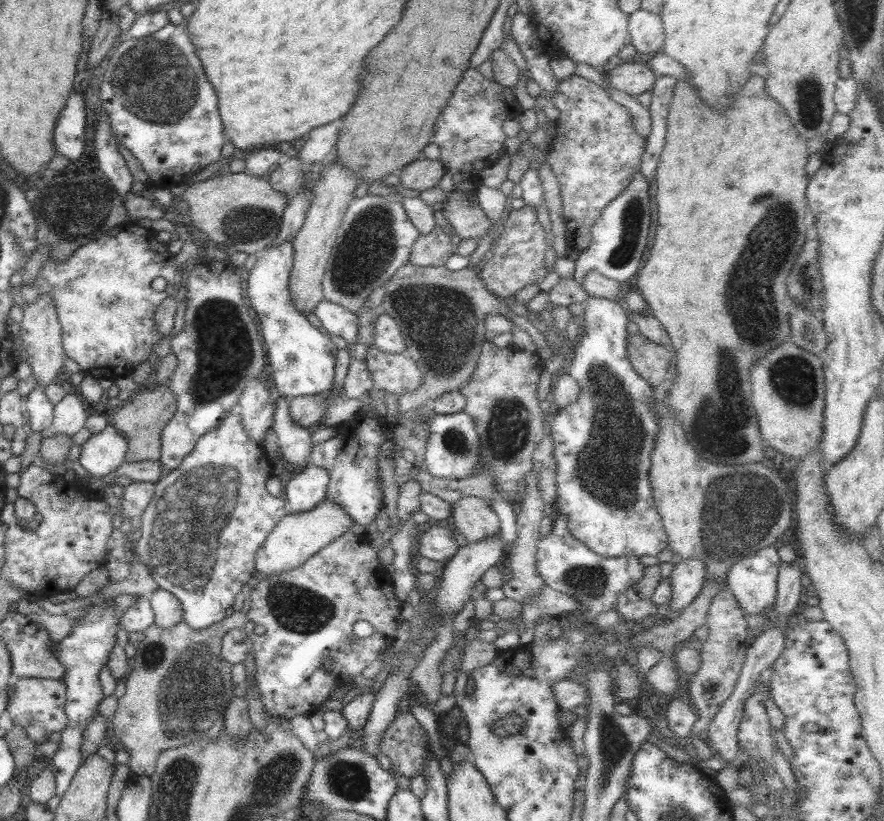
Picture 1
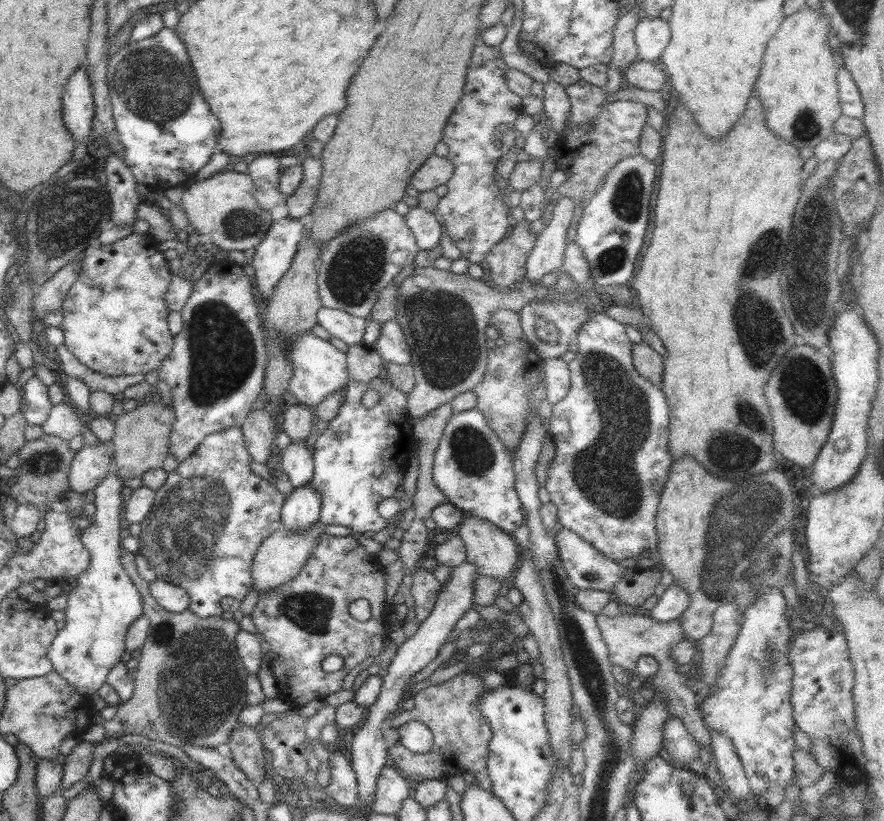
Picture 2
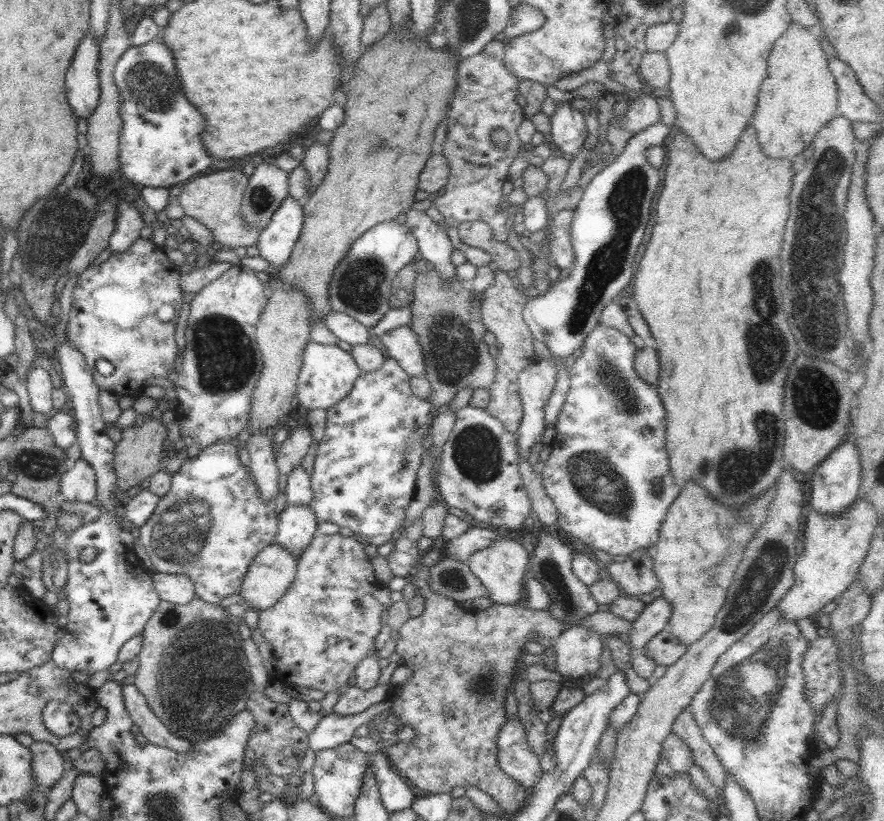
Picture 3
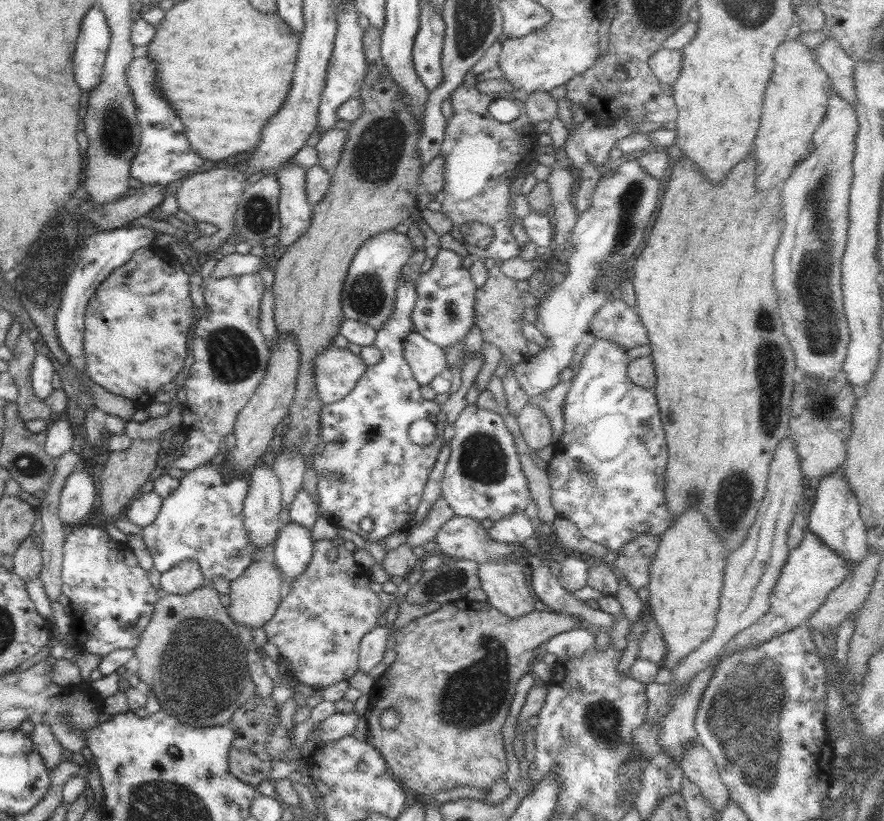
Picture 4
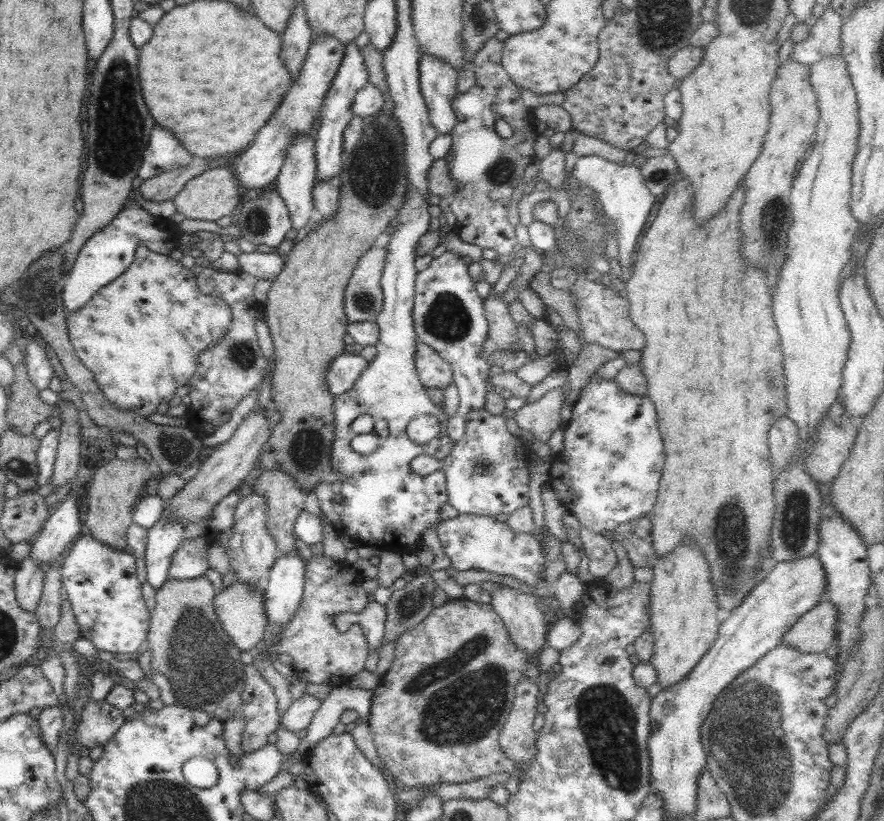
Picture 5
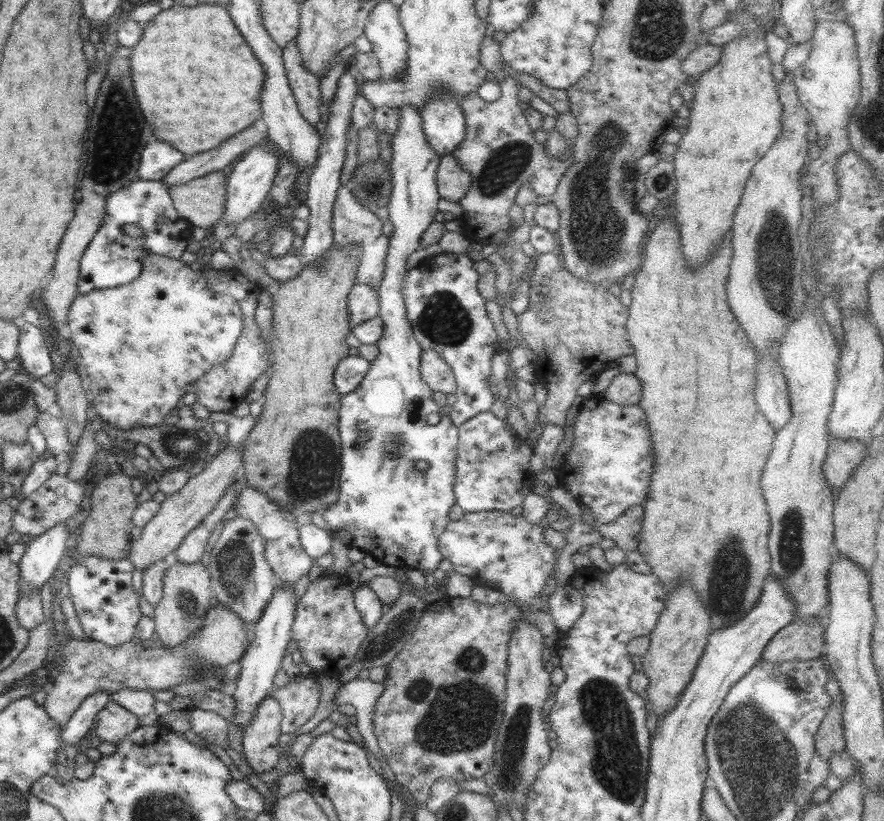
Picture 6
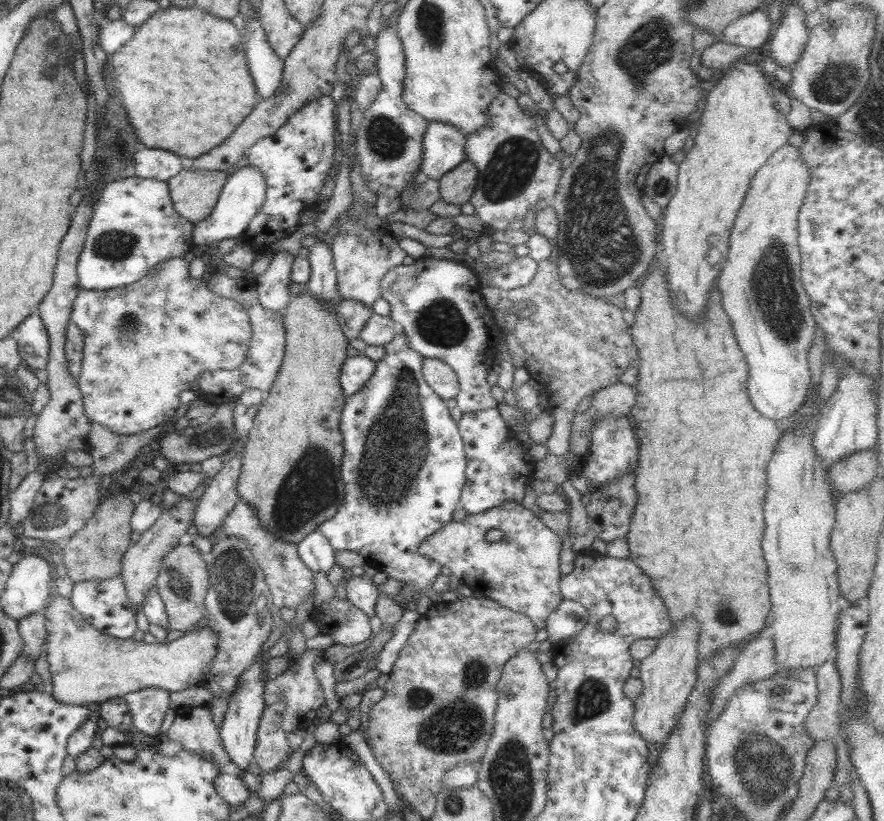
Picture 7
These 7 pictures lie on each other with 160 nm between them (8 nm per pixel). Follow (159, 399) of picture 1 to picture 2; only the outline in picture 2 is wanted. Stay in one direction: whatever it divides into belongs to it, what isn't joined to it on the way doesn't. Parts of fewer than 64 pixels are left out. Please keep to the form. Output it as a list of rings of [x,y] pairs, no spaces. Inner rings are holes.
[[[163,400],[158,403],[143,403],[138,405],[135,410],[118,415],[113,420],[115,422],[114,437],[111,440],[114,448],[114,453],[112,453],[113,470],[120,478],[141,478],[142,475],[150,470],[163,468],[164,461],[169,454],[170,432],[172,432],[172,425],[175,421],[175,410],[171,405]]]

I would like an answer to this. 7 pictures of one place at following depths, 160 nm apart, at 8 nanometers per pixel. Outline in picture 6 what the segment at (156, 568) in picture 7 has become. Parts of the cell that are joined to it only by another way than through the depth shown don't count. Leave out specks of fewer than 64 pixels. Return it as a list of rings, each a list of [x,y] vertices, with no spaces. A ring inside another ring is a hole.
[[[228,444],[225,449],[220,449],[215,458],[208,458],[206,468],[197,476],[191,476],[179,493],[168,495],[166,500],[160,504],[160,509],[154,518],[143,526],[140,538],[131,543],[128,558],[132,561],[132,568],[144,572],[155,562],[164,558],[170,559],[184,537],[218,505],[224,493],[236,481],[235,475],[240,467],[242,467],[242,452]]]

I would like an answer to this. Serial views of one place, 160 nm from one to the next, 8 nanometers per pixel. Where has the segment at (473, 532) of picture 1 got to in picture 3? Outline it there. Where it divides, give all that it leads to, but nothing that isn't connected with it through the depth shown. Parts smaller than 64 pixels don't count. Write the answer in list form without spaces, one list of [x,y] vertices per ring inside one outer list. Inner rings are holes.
[[[503,535],[490,546],[482,550],[476,549],[466,563],[472,574],[488,590],[488,598],[501,605],[521,604],[524,596],[524,584],[528,578],[529,558],[524,546],[515,541],[513,537]]]

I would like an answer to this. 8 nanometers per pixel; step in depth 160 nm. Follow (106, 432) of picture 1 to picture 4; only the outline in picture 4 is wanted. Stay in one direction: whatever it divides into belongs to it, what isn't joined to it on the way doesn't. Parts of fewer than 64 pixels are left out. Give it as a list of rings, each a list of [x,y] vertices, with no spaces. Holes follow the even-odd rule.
[[[82,466],[66,478],[58,508],[58,518],[66,526],[66,530],[84,522],[86,516],[92,513],[97,488],[90,474]]]

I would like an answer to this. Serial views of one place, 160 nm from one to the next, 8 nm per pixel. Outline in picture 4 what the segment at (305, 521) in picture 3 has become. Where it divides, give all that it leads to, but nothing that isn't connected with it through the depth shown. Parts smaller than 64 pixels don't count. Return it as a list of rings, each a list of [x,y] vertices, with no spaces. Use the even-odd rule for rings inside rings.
[[[290,521],[284,525],[274,541],[272,562],[282,574],[284,592],[292,580],[296,580],[306,570],[313,555],[313,538],[310,531]]]

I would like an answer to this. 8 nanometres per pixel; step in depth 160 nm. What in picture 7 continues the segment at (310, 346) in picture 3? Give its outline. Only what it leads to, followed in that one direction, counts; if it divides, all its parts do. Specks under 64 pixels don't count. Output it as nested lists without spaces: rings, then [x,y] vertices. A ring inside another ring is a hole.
[[[364,354],[346,357],[342,365],[339,381],[345,396],[356,394],[374,374],[375,361]]]

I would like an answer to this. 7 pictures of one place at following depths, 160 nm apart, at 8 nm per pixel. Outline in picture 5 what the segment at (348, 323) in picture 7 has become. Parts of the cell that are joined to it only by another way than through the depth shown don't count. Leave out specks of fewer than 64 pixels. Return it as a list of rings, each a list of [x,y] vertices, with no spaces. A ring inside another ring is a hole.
[[[372,245],[358,259],[345,288],[345,313],[349,322],[374,322],[383,307],[380,284],[387,246]]]

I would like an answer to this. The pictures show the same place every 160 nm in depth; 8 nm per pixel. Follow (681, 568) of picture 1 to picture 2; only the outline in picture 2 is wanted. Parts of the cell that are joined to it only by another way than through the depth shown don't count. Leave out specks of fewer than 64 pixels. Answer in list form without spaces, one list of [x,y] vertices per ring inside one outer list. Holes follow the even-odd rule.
[[[673,583],[666,592],[658,597],[656,605],[650,610],[651,617],[656,622],[673,621],[680,618],[689,606],[689,593],[682,586]]]

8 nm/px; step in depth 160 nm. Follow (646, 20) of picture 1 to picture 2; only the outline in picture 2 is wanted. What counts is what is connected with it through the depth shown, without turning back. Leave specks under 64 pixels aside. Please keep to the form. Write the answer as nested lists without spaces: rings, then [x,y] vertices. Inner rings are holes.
[[[642,18],[635,29],[638,59],[652,61],[661,58],[670,39],[668,22],[660,18]]]

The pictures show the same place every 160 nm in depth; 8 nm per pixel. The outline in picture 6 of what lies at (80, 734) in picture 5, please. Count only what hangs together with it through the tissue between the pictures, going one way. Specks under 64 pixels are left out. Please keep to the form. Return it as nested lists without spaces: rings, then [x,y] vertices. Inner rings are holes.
[[[112,700],[98,712],[90,739],[99,738],[101,742],[117,744],[127,734],[139,727],[138,718]]]

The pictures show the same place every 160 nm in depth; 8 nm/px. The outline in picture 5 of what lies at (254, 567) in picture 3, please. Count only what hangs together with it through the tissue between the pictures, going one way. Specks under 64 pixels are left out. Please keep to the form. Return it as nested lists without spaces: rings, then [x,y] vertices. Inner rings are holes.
[[[244,582],[232,584],[223,591],[218,591],[214,601],[214,612],[220,620],[225,633],[231,638],[235,647],[240,652],[256,651],[259,642],[266,636],[269,636],[267,626],[269,620],[265,611],[265,596],[250,590],[250,586],[246,586]]]

